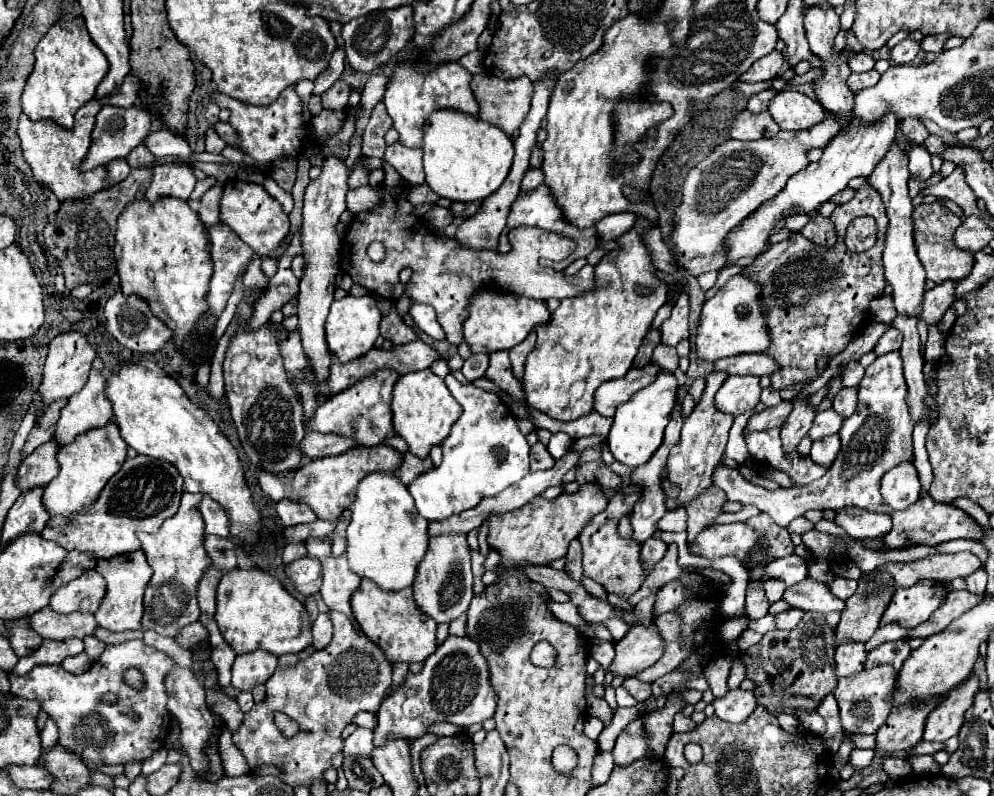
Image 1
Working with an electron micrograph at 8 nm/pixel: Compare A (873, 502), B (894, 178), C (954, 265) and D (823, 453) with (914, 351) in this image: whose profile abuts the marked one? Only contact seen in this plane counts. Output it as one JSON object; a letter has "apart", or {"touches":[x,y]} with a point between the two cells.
{"A":{"touches":[907,387]},"B":{"touches":[907,316]},"C":"apart","D":"apart"}

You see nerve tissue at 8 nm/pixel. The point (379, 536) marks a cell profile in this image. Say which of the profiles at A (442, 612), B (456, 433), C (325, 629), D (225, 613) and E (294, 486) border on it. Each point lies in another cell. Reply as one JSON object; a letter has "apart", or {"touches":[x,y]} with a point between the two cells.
{"A":{"touches":[420,561]},"B":{"touches":[415,505]},"C":"apart","D":"apart","E":{"touches":[363,477]}}

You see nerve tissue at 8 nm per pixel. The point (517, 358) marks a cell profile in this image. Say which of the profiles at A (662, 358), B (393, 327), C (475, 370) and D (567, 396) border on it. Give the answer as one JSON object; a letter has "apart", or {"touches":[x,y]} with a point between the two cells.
{"A":"apart","B":"apart","C":"apart","D":{"touches":[528,354]}}

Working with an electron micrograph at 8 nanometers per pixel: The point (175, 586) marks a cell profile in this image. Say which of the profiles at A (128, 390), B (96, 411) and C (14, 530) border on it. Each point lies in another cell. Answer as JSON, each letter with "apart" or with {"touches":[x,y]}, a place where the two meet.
{"A":{"touches":[195,492]},"B":"apart","C":"apart"}

